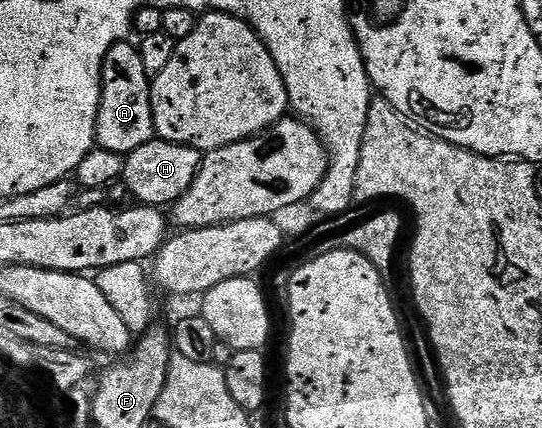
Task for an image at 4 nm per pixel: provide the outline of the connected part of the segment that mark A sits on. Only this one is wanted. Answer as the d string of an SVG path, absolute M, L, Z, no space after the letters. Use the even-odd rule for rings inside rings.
M132 41L115 44L107 52L101 69L101 99L95 124L96 145L107 152L128 156L135 148L154 141L151 112L151 80L143 68L143 56Z

